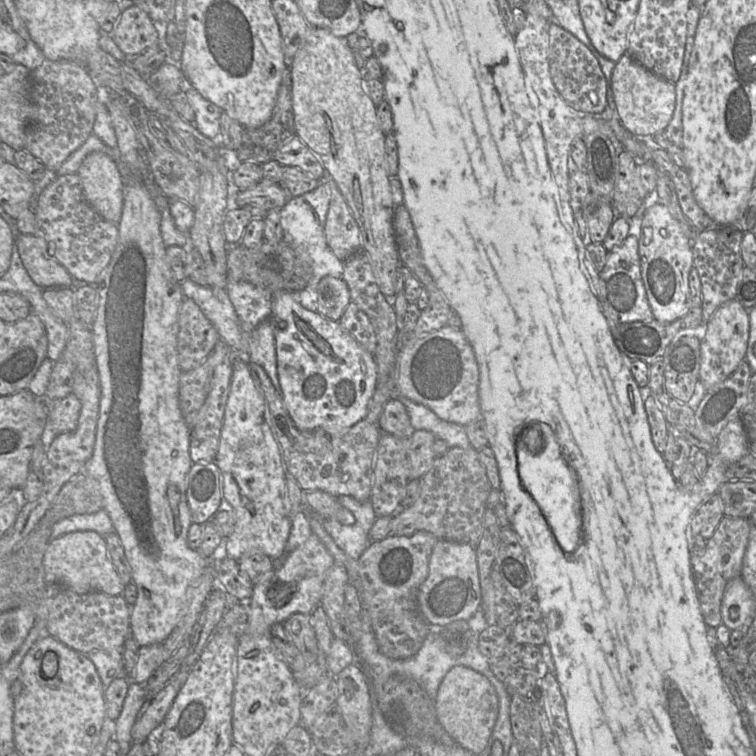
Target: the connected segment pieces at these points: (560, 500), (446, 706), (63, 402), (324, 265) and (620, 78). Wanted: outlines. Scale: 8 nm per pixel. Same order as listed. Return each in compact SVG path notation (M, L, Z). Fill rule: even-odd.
M545 422L533 423L517 436L516 453L523 487L533 497L561 549L573 553L580 543L582 528L579 483L561 454L554 431Z
M456 665L444 676L435 698L436 715L446 732L462 748L480 755L498 716L498 697L488 678L471 668Z
M74 394L49 404L47 426L55 434L73 431L78 423L81 403Z
M324 178L320 180L315 189L300 196L290 197L286 204L279 209L282 240L296 252L298 258L311 260L312 278L303 290L293 292L293 295L306 310L312 312L317 310L316 287L320 279L325 276L342 278L344 269L344 262L332 253L325 241L324 226L330 199L331 190L328 186L328 179Z
M624 54L612 73L614 112L622 126L637 137L653 137L665 132L676 105L675 84L647 70Z

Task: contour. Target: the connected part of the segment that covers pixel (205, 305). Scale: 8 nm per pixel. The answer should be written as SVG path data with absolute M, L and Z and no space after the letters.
M189 279L180 282L184 298L192 299L201 309L203 314L216 329L220 340L223 341L240 358L246 358L247 363L252 362L263 368L271 380L275 390L280 393L280 383L277 374L277 360L275 338L273 333L272 317L269 317L251 331L245 331L240 324L233 305L223 288L201 286Z

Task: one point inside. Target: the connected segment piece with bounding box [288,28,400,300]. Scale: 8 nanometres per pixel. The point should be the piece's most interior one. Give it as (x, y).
(333, 115)

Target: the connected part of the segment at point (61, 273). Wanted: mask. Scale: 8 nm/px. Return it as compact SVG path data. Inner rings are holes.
M19 233L16 245L26 272L41 289L74 286L66 269L48 254L48 243L43 239Z

